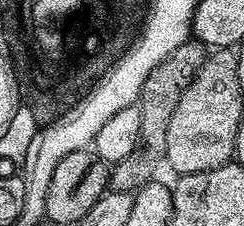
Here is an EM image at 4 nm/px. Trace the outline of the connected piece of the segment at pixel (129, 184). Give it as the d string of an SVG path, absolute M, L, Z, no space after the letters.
M189 38L182 46L178 46L178 50L174 50L174 54L162 58L162 62L150 70L150 78L146 78L138 101L142 118L140 142L134 146L134 150L130 150L130 154L126 154L126 158L111 165L108 174L109 189L135 194L143 184L157 175L156 167L163 165L166 160L166 129L170 126L170 118L182 94L186 94L186 86L190 86L194 74L198 74L205 55L205 45L195 38Z

